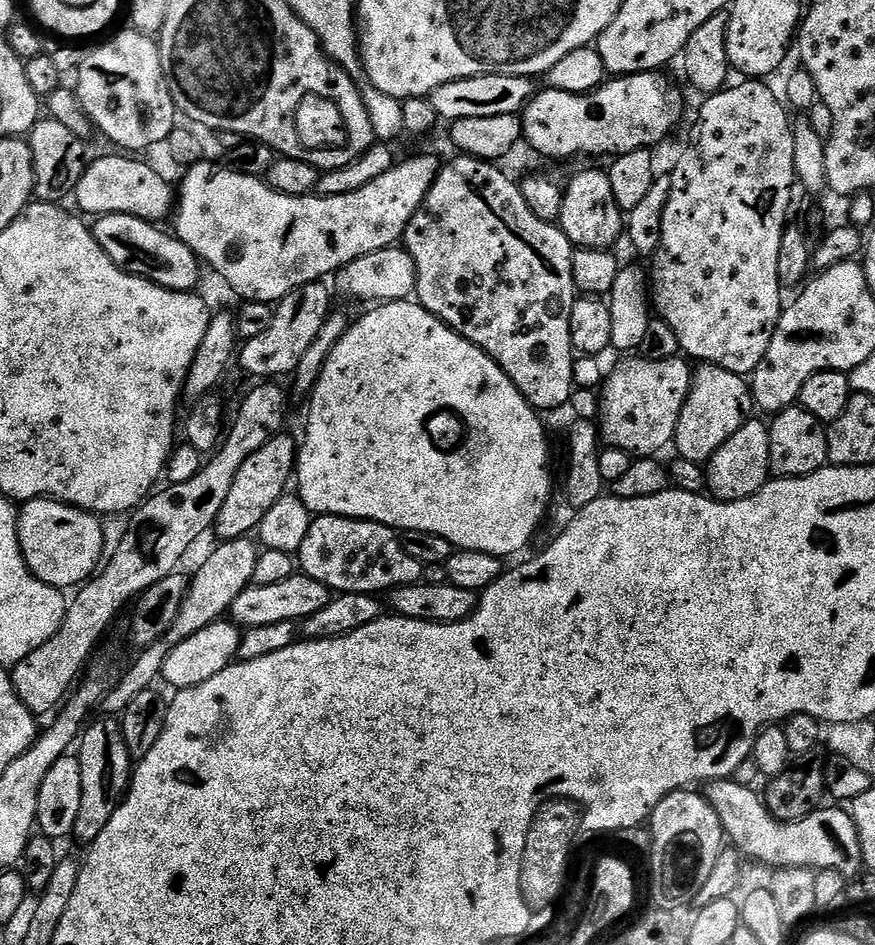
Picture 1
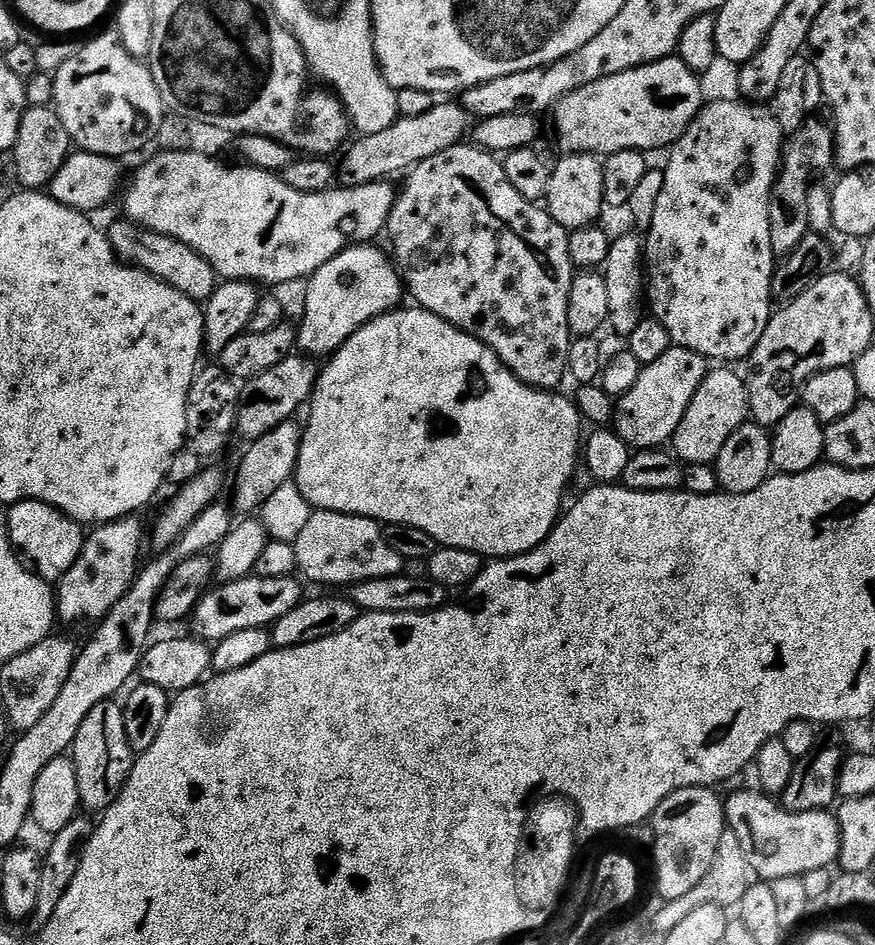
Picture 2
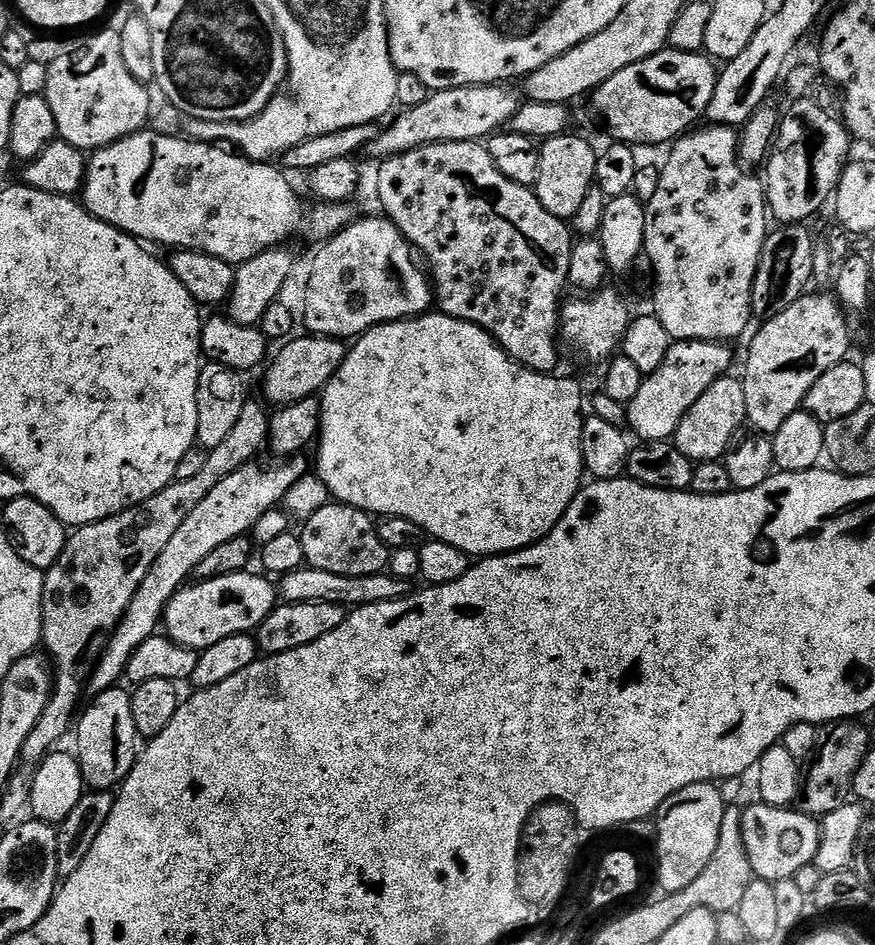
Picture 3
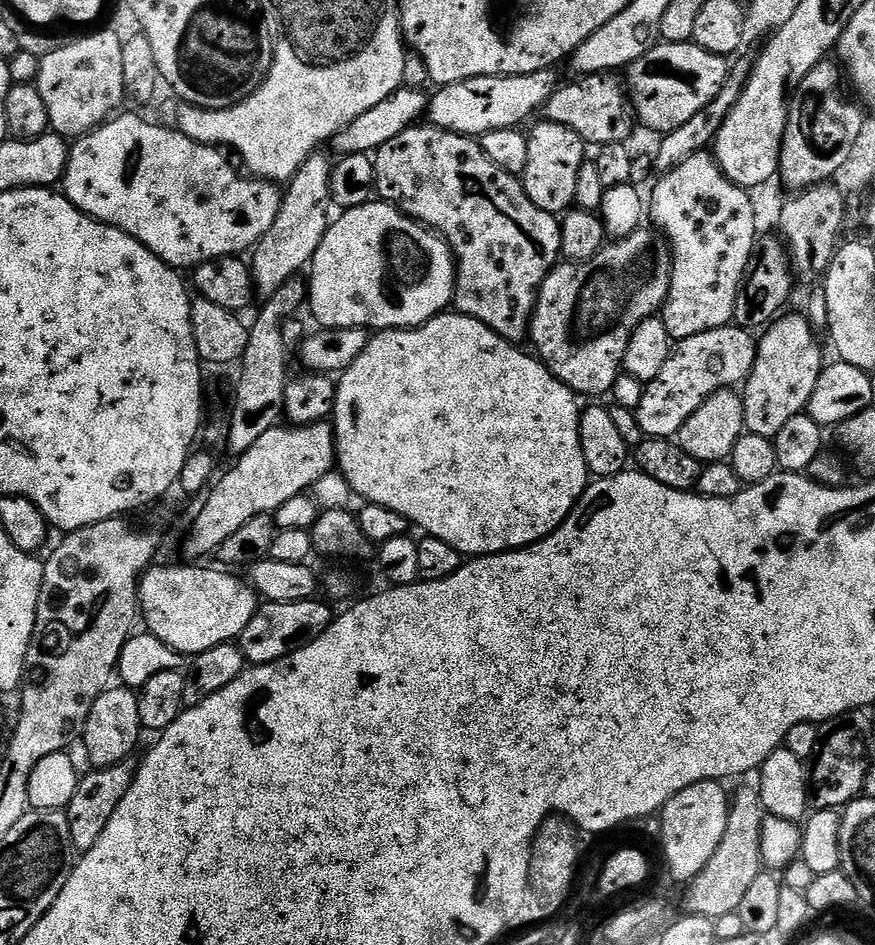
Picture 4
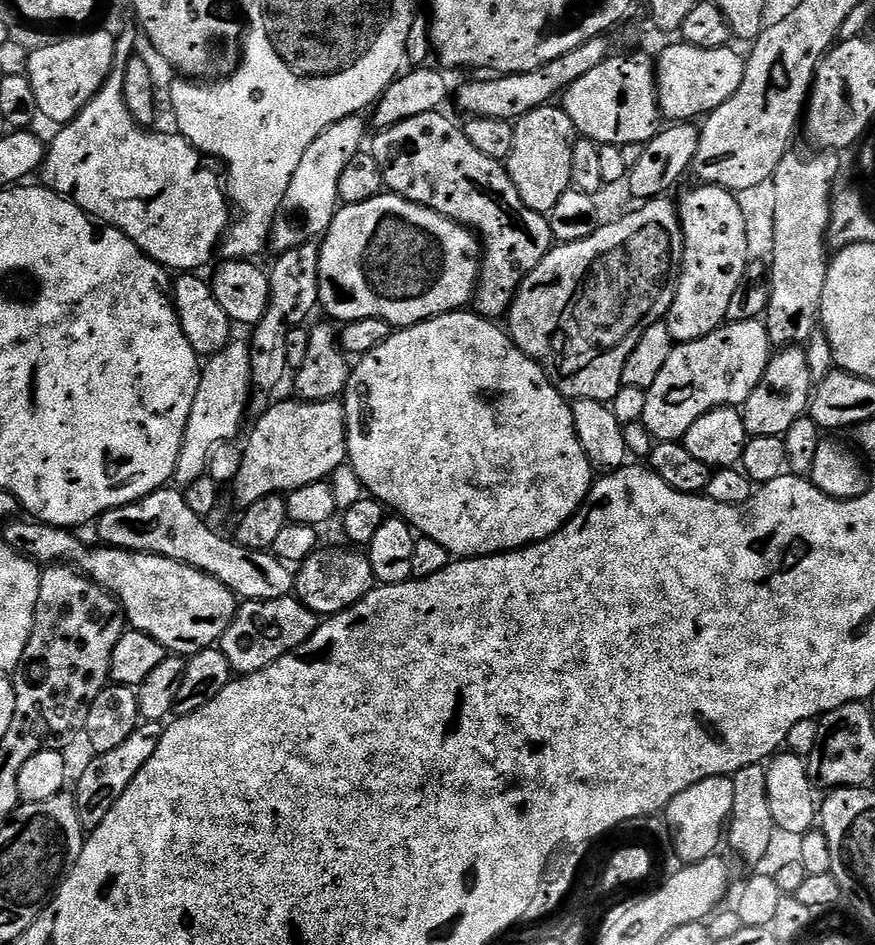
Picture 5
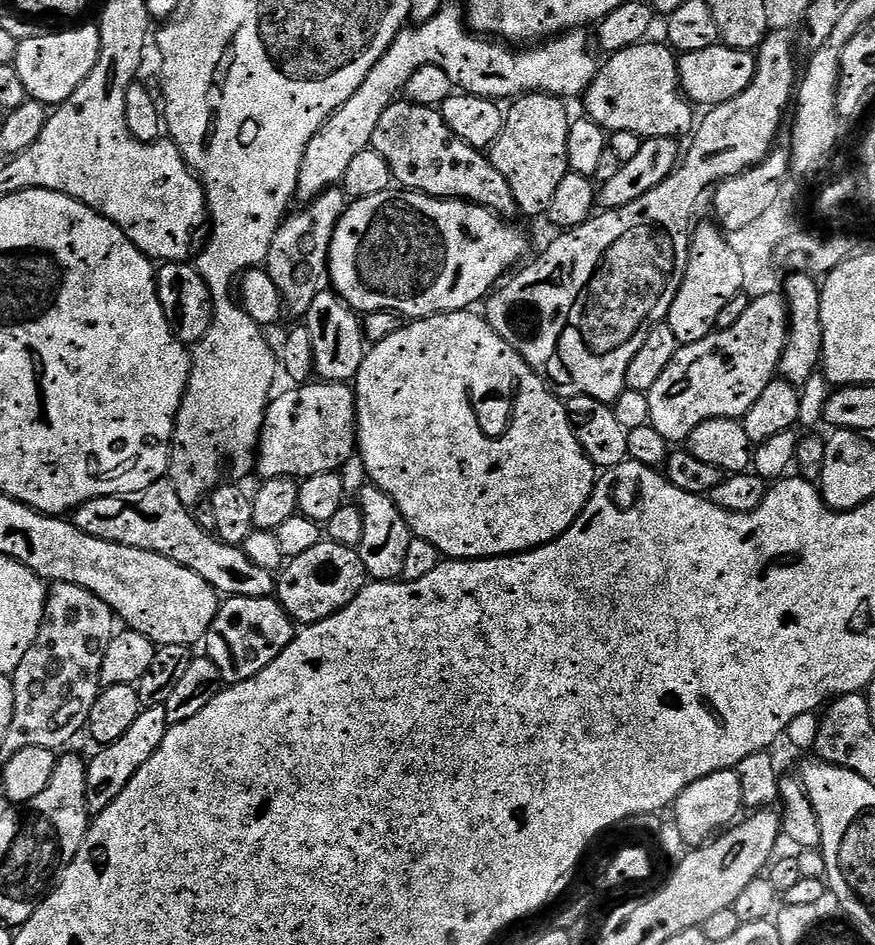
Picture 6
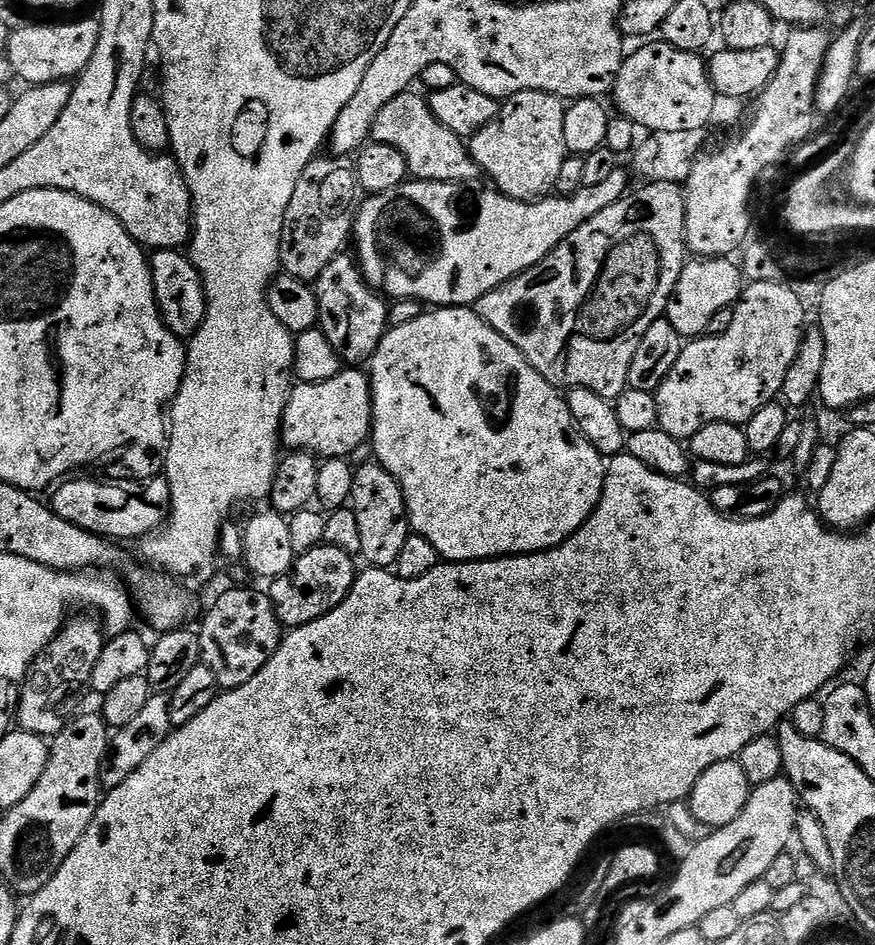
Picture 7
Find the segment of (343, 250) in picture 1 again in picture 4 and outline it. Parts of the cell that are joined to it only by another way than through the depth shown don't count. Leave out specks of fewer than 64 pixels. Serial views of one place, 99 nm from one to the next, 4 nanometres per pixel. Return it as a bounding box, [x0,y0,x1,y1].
[62,114,282,270]

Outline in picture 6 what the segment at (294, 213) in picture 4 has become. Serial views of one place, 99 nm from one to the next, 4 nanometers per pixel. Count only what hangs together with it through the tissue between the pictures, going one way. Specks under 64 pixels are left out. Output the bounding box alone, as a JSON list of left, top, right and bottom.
[296,6,597,202]

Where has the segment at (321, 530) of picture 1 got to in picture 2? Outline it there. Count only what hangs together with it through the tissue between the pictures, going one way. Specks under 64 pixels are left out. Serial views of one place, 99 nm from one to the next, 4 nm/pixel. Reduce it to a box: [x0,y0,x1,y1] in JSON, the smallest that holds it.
[295,511,405,586]

